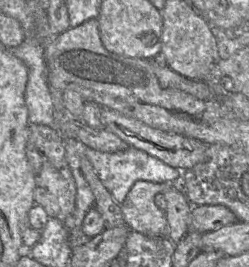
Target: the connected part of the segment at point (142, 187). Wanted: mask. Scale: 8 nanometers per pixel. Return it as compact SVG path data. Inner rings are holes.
M182 171L181 177L174 182L135 182L121 204L125 224L131 230L146 235L168 237L166 212L156 205L155 196L173 185L182 189Z

